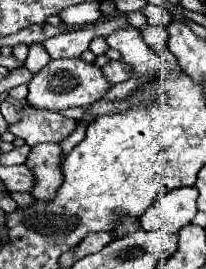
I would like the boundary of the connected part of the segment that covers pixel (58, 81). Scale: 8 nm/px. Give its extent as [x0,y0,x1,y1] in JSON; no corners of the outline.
[25,59,111,113]

